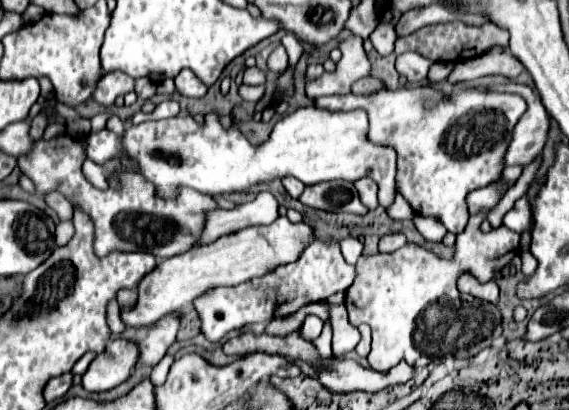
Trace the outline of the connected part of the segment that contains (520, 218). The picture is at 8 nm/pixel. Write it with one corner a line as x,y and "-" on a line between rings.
522,196
520,200
516,200
514,208
510,212
506,212
506,216
502,218
502,224
514,232
524,232
530,224
530,206
528,206
528,198

